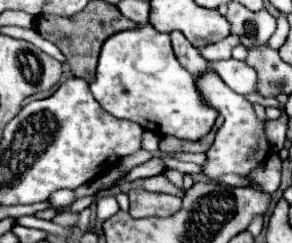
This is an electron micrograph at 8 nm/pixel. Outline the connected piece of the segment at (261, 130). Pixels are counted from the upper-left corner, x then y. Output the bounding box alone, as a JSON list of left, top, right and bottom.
[195,68,271,180]

